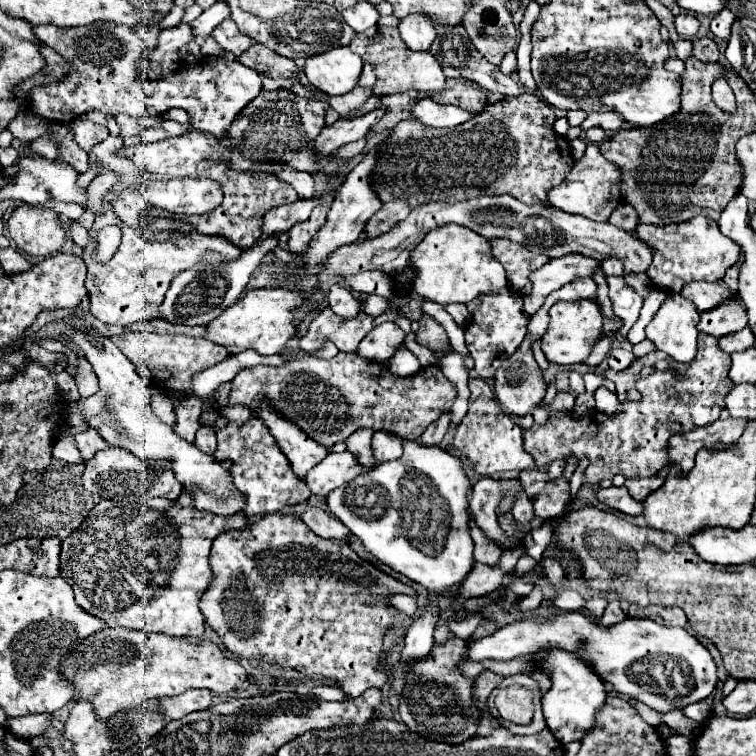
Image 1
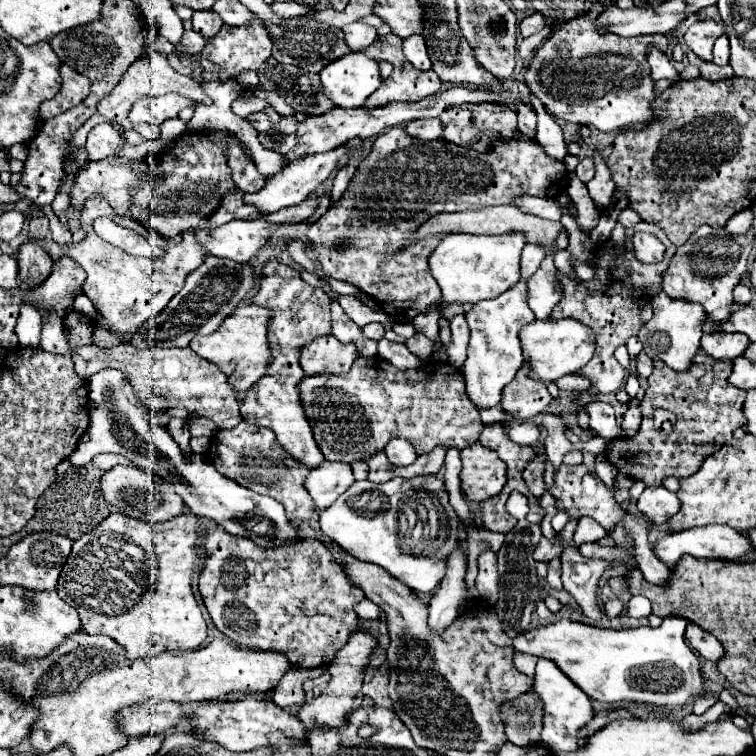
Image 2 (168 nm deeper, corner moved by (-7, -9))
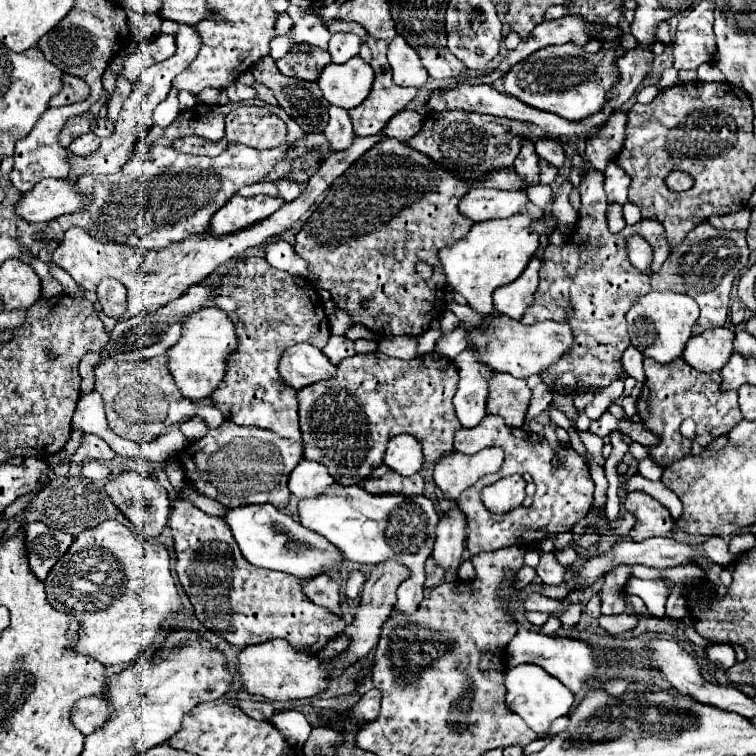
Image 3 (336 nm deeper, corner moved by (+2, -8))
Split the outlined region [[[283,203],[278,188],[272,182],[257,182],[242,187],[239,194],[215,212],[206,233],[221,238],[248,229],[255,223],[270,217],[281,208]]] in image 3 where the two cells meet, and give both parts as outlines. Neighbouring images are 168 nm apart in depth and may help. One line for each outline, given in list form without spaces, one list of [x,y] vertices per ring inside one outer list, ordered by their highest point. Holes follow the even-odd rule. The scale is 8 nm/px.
[[[257,182],[253,185],[242,187],[238,195],[242,195],[246,198],[251,198],[253,196],[268,196],[272,198],[280,198],[279,190],[272,182]]]
[[[236,194],[223,207],[215,212],[210,221],[207,234],[221,238],[231,233],[248,229],[255,223],[270,217],[283,205],[283,198],[253,196],[251,198]]]

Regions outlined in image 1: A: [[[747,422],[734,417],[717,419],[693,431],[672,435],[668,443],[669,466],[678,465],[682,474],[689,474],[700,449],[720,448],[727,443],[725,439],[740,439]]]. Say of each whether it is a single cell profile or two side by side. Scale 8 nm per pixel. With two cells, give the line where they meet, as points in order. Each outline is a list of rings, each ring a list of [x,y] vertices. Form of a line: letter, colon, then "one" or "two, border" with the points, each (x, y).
A: one

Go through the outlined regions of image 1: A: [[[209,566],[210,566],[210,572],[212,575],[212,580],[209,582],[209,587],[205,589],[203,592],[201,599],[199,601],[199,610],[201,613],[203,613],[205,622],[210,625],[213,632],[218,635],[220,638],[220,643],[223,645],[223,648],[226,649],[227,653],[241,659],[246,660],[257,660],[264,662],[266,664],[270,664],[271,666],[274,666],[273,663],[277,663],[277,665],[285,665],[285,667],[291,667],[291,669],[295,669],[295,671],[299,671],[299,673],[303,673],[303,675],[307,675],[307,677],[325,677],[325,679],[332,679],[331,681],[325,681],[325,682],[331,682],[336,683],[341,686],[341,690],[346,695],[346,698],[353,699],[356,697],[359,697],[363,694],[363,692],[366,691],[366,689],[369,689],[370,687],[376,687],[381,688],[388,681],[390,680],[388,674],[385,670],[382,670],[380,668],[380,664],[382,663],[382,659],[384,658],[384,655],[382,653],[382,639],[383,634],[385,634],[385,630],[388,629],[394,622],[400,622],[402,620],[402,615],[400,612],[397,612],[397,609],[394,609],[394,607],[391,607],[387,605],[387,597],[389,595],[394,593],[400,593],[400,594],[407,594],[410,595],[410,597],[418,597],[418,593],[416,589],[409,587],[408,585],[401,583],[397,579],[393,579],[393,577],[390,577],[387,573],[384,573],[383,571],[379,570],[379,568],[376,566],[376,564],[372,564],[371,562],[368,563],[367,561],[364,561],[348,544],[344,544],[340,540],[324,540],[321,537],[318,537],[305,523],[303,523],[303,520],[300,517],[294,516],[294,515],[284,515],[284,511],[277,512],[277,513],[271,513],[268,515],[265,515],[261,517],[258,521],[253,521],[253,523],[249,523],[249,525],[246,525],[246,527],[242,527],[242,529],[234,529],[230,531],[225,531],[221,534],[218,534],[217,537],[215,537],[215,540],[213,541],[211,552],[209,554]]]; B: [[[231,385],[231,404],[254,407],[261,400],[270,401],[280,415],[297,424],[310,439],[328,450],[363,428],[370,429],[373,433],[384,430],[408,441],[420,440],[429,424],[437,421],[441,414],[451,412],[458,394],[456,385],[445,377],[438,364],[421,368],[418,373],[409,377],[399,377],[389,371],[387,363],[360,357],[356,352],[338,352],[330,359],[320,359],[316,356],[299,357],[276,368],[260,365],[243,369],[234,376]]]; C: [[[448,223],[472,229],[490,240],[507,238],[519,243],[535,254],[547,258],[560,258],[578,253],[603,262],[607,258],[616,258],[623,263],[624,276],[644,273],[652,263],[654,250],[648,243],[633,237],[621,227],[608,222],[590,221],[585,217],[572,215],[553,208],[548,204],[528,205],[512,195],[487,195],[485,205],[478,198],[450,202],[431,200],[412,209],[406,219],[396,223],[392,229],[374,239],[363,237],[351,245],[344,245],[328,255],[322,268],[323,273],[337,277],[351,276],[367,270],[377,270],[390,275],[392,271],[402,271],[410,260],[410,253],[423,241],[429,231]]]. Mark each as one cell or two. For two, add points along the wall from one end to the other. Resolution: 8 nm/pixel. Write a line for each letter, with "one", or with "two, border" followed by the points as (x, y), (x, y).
A: one
B: one
C: one

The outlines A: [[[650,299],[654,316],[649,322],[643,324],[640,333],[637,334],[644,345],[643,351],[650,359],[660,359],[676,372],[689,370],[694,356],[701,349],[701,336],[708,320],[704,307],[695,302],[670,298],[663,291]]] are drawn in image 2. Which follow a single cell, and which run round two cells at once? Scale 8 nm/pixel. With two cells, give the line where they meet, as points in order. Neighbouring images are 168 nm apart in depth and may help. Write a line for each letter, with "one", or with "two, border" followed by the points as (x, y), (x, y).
A: one

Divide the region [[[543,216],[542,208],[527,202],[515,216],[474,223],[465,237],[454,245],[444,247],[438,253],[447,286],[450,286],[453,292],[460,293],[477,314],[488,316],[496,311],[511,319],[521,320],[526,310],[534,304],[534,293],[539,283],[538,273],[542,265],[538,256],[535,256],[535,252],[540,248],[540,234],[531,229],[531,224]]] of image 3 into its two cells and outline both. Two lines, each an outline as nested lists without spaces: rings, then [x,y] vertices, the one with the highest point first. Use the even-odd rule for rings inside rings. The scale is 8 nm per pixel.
[[[527,202],[515,216],[474,223],[465,237],[438,253],[447,286],[460,293],[475,313],[482,316],[493,314],[492,295],[495,289],[516,281],[540,248],[540,234],[531,229],[531,224],[543,216],[542,208]]]
[[[533,256],[527,268],[516,281],[502,285],[492,295],[492,306],[500,315],[511,319],[521,320],[531,304],[534,304],[534,293],[538,287],[540,271],[538,256]]]

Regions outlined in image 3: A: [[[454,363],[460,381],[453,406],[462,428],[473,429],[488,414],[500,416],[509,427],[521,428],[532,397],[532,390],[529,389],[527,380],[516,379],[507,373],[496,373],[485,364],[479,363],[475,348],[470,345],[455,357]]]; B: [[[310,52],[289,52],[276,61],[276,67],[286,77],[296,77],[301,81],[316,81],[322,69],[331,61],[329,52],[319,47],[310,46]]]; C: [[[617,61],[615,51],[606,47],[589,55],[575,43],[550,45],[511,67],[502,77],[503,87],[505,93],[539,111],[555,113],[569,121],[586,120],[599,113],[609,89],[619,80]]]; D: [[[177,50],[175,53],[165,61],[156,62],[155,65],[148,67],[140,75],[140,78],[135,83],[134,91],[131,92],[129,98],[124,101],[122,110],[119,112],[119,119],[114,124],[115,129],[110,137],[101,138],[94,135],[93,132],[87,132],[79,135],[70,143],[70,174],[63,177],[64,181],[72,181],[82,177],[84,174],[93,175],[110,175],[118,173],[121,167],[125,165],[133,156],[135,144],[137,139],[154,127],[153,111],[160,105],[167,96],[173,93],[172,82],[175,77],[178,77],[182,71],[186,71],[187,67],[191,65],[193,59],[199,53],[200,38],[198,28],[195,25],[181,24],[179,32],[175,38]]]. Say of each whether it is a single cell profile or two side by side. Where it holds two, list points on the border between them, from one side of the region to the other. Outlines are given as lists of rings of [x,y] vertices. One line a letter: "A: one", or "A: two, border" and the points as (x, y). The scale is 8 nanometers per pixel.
A: two, border (494, 372), (487, 384), (485, 407), (488, 413)
B: one
C: one
D: two, border (100, 139), (99, 146), (89, 154), (79, 155), (71, 153)

